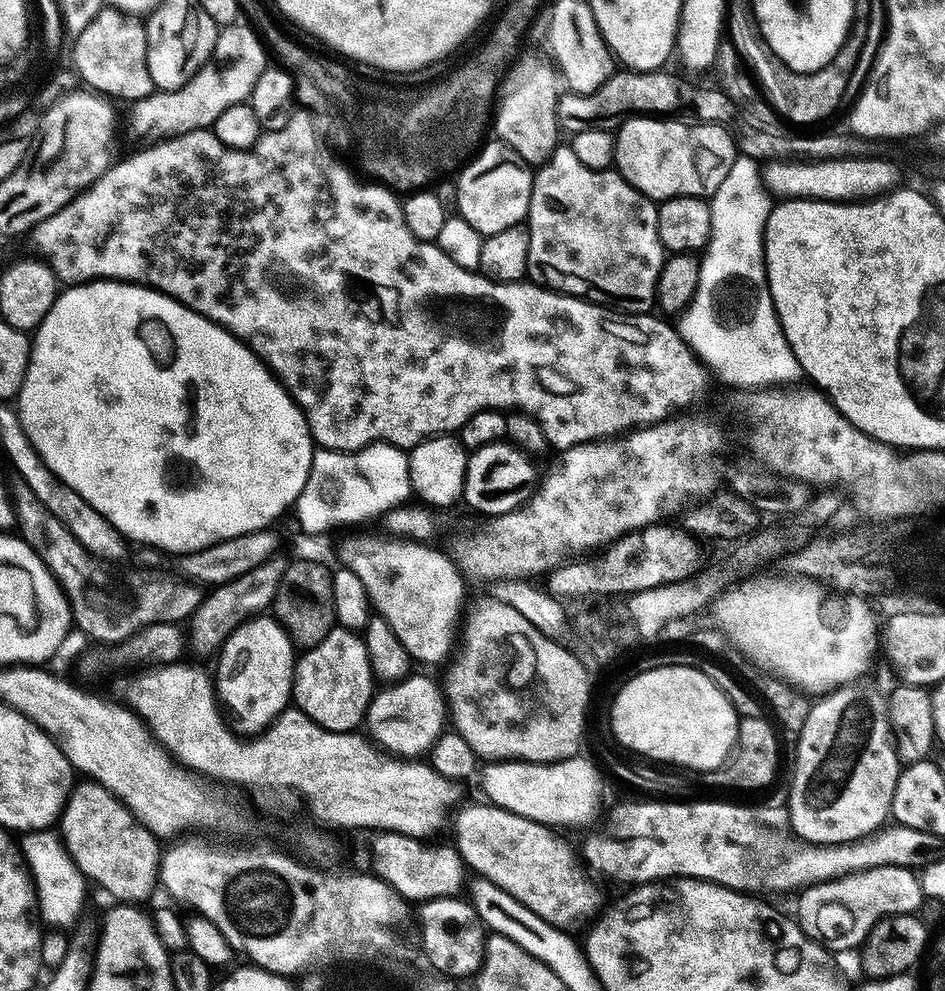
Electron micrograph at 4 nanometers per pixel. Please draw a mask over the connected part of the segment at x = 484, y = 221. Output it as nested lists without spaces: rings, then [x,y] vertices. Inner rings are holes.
[[[485,143],[459,169],[455,177],[455,211],[463,220],[470,222],[470,226],[474,226],[474,230],[478,230],[483,237],[498,234],[498,230],[510,230],[510,226],[527,221],[534,175],[530,165],[509,145],[493,143]]]

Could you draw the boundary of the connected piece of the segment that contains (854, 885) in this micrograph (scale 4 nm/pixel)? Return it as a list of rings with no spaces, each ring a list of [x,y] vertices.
[[[878,866],[870,870],[852,872],[849,876],[839,876],[837,880],[822,880],[818,884],[809,884],[799,893],[794,919],[811,940],[817,940],[825,948],[836,952],[848,952],[859,949],[870,930],[878,921],[887,916],[897,916],[907,912],[916,914],[919,904],[925,898],[921,888],[921,877],[911,868],[898,866]]]

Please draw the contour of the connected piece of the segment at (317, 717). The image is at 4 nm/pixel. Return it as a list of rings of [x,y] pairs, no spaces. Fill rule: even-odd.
[[[334,627],[318,646],[307,649],[296,662],[296,677],[292,680],[292,700],[295,707],[311,720],[331,732],[350,732],[365,723],[368,706],[374,695],[374,677],[363,639],[348,628]],[[312,664],[316,664],[316,681],[312,684]]]

